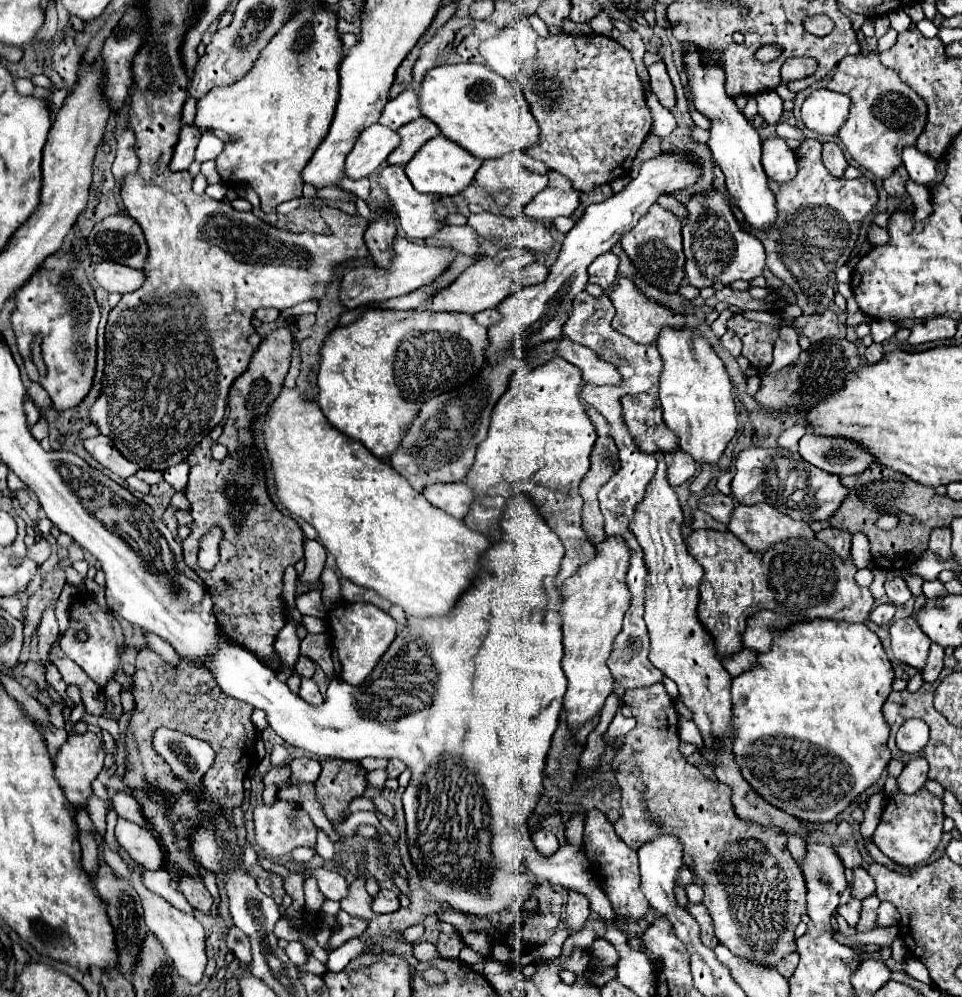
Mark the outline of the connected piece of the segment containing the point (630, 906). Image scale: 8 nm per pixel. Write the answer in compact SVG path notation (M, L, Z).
M593 809L585 817L585 835L583 835L583 847L587 849L587 857L593 865L593 869L603 877L599 881L607 881L607 887L603 889L607 899L611 901L615 919L641 919L645 913L651 911L649 901L643 897L641 887L639 887L639 861L637 861L637 851L619 841L619 835L613 829L613 823L599 811Z

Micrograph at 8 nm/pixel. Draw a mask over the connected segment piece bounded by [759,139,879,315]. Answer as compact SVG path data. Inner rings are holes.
M807 139L795 151L799 173L787 183L769 181L779 205L779 223L767 237L759 237L767 251L767 267L793 291L803 315L829 309L835 293L835 271L845 265L857 245L863 219L875 211L879 193L865 175L857 179L833 177L822 161L822 144Z

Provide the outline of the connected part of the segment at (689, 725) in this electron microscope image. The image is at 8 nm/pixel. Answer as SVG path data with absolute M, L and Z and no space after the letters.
M679 717L679 737L687 743L695 743L699 749L703 749L703 741L699 737L699 729L691 719Z

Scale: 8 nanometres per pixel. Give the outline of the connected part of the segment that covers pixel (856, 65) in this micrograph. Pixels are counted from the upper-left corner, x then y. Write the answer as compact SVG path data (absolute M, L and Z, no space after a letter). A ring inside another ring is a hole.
M875 53L845 57L827 87L851 97L851 115L837 133L851 157L875 177L889 179L903 165L903 149L915 145L927 125L925 99L905 85L895 71L883 67Z

